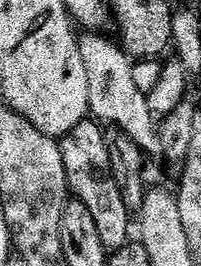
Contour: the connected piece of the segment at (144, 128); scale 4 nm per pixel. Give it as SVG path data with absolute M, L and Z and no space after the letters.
M86 31L78 37L80 59L88 74L88 103L90 112L99 122L124 131L143 151L156 145L156 118L149 113L146 95L142 94L132 79L135 62L126 54L117 40L101 37L98 31Z

